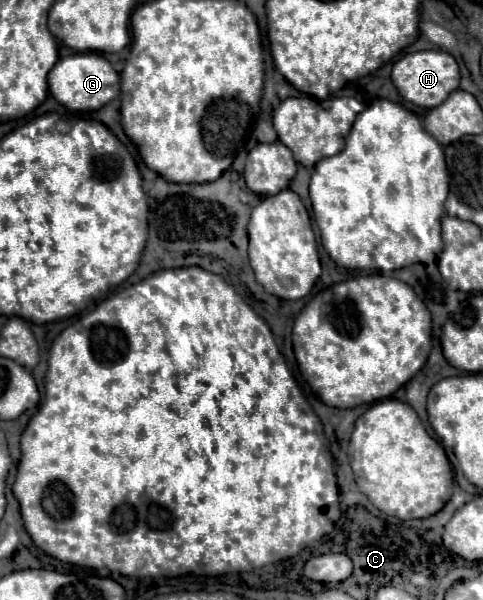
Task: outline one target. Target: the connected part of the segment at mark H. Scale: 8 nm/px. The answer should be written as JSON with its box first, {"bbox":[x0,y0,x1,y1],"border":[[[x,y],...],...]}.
{"bbox":[392,51,460,109],"border":[[[416,51],[416,53],[404,55],[394,65],[392,83],[406,101],[410,101],[410,103],[414,103],[422,109],[432,109],[432,107],[438,107],[454,89],[458,89],[460,71],[458,71],[456,59],[450,53],[444,53],[444,51]]]}

